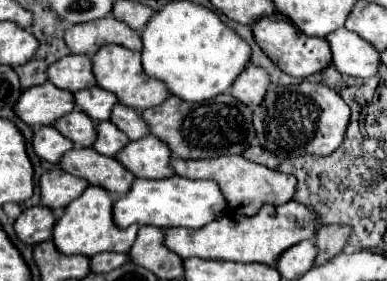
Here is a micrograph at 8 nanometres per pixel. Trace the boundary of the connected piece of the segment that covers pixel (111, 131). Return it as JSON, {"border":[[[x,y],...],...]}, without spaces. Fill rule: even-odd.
{"border":[[[95,122],[97,138],[93,142],[93,150],[97,150],[103,156],[115,156],[129,140],[119,132],[111,122]]]}

